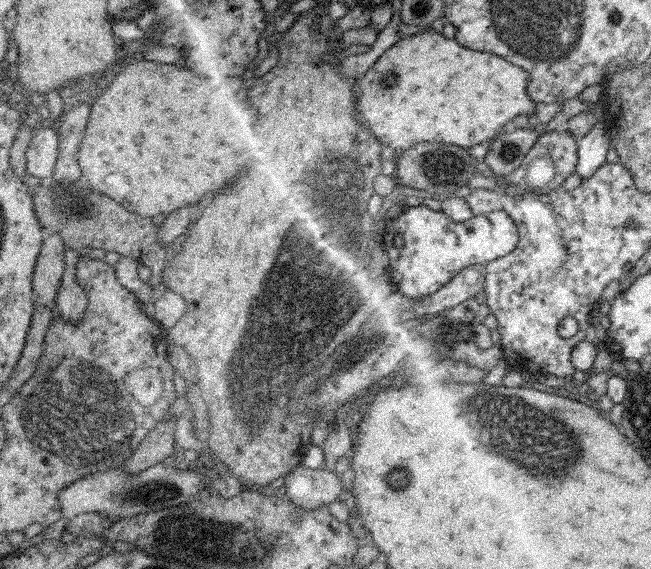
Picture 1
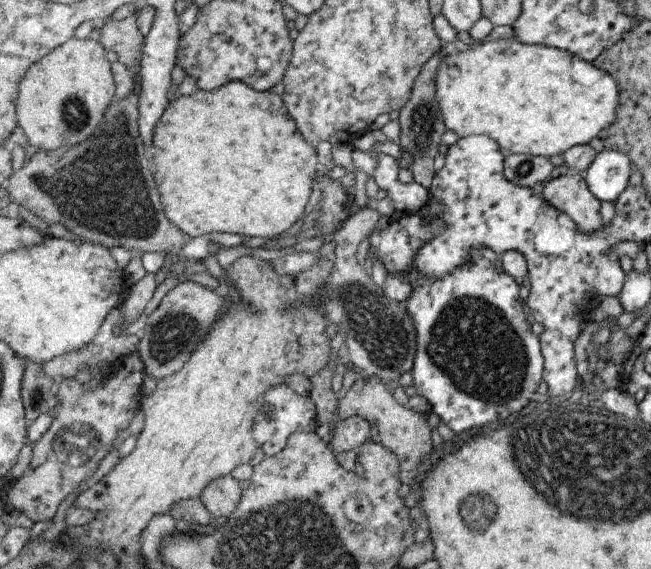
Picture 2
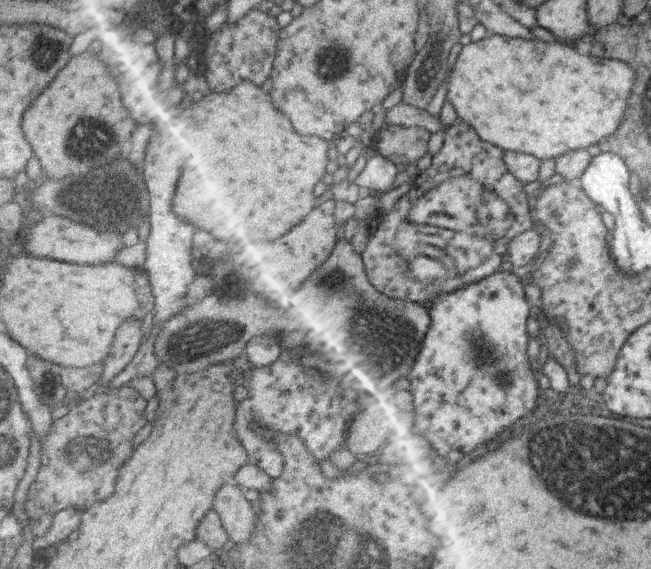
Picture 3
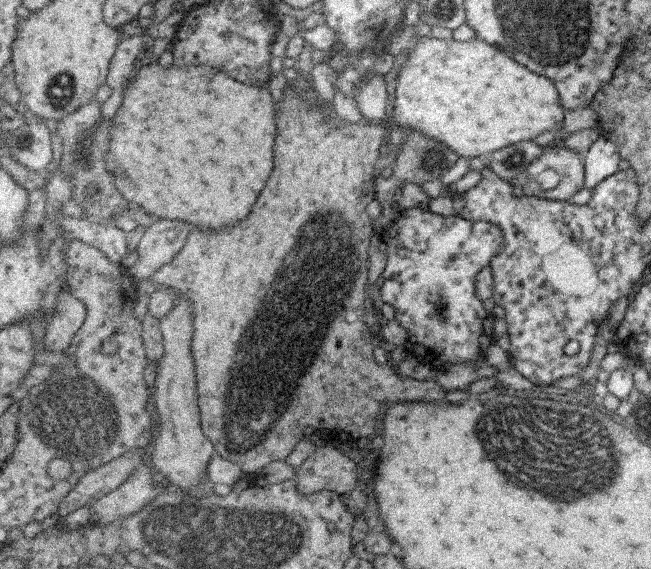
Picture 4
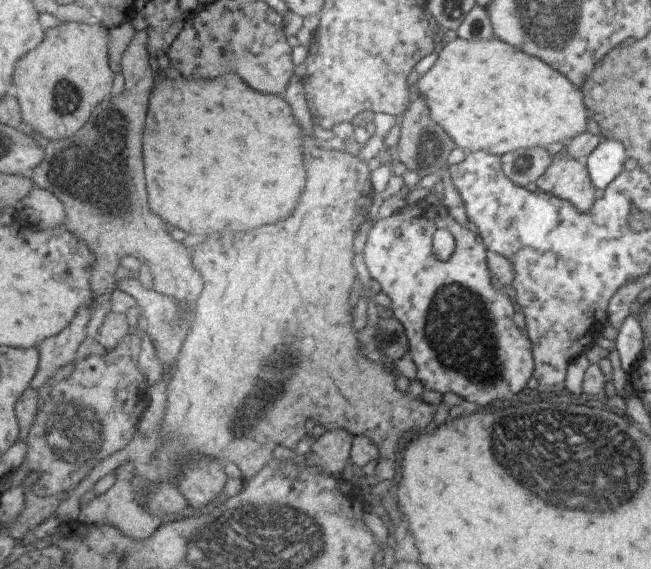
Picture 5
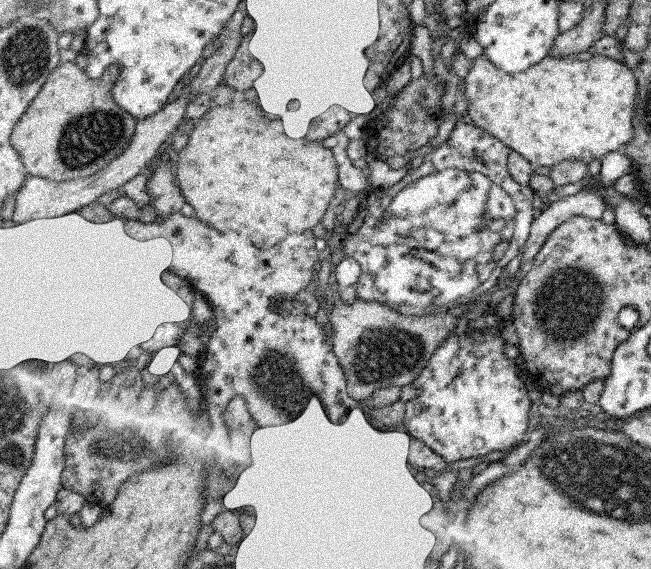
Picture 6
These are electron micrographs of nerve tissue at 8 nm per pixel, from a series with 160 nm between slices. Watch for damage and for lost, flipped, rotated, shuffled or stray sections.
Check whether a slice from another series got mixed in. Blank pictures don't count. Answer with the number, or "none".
none

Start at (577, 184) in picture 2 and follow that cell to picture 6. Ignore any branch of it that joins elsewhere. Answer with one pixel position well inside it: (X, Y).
(566, 310)

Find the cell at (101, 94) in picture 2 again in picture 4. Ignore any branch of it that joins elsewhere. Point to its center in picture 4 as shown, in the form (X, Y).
(64, 53)

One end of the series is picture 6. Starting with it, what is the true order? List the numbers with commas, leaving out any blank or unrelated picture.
6, 3, 2, 5, 4, 1

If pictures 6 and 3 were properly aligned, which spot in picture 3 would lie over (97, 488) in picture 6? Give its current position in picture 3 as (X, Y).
(94, 491)

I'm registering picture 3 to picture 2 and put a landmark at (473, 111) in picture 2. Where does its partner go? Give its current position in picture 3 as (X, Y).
(469, 105)

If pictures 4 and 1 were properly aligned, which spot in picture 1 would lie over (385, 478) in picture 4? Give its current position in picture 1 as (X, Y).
(389, 485)

